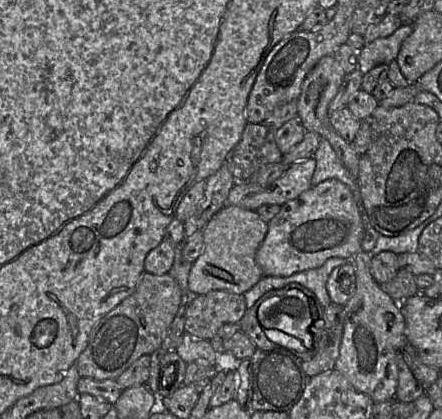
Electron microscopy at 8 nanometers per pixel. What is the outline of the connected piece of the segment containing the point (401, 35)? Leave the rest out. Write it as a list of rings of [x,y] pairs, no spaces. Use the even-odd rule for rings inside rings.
[[[402,23],[390,36],[365,43],[358,51],[358,69],[363,74],[379,64],[396,60],[402,42],[412,33],[411,23]]]

